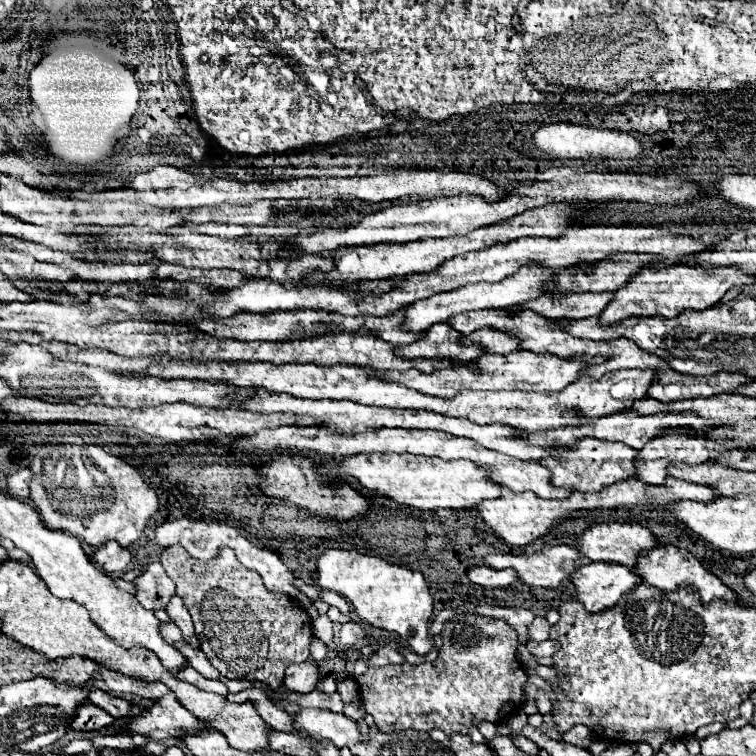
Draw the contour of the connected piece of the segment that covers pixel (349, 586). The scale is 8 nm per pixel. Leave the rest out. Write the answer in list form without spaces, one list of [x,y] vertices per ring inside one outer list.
[[[327,550],[317,562],[317,572],[319,586],[347,598],[353,604],[353,612],[361,618],[363,624],[399,634],[401,640],[421,656],[425,656],[433,648],[429,634],[433,596],[421,572],[389,564],[383,558],[359,554],[353,550]]]

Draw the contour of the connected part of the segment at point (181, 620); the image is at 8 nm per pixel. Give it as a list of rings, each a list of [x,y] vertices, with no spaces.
[[[171,596],[171,602],[169,602],[169,606],[165,608],[165,612],[167,612],[169,618],[177,624],[177,628],[183,632],[183,638],[185,638],[189,644],[193,644],[193,646],[199,646],[199,640],[197,640],[197,636],[195,636],[195,632],[193,632],[191,616],[189,616],[189,612],[187,612],[187,608],[185,608],[185,604],[183,604],[183,600],[181,600],[179,596]]]

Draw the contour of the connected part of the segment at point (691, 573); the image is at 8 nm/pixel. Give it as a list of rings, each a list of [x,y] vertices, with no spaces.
[[[673,544],[655,546],[655,550],[651,550],[651,554],[645,554],[643,558],[639,558],[639,566],[635,566],[635,574],[639,574],[645,582],[649,582],[651,586],[655,586],[655,588],[659,588],[663,592],[677,590],[679,586],[695,586],[699,590],[699,594],[701,594],[703,604],[709,604],[715,598],[729,600],[729,602],[737,600],[737,594],[731,592],[715,574],[705,570],[691,552],[687,552],[683,548],[677,548]]]

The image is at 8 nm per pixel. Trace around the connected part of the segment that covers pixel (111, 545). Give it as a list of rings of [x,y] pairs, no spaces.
[[[109,540],[109,542],[101,544],[99,548],[93,548],[89,552],[89,556],[91,556],[91,562],[95,562],[107,574],[123,572],[131,564],[131,552],[123,546],[119,546],[115,540]]]

